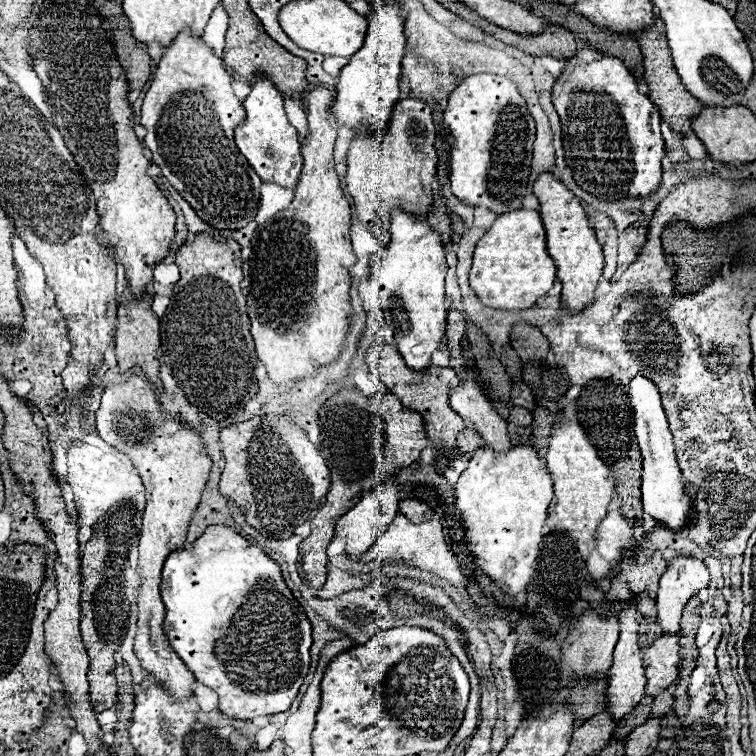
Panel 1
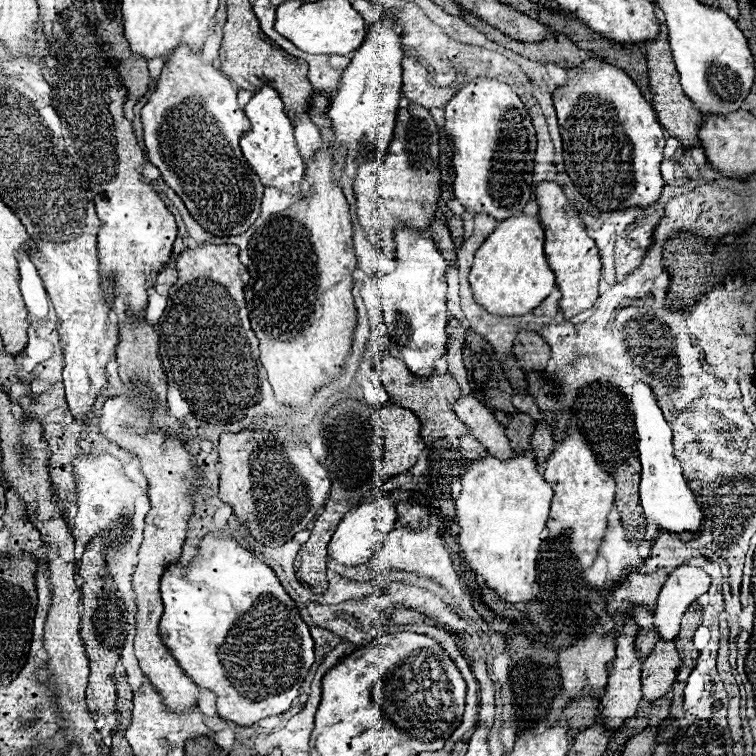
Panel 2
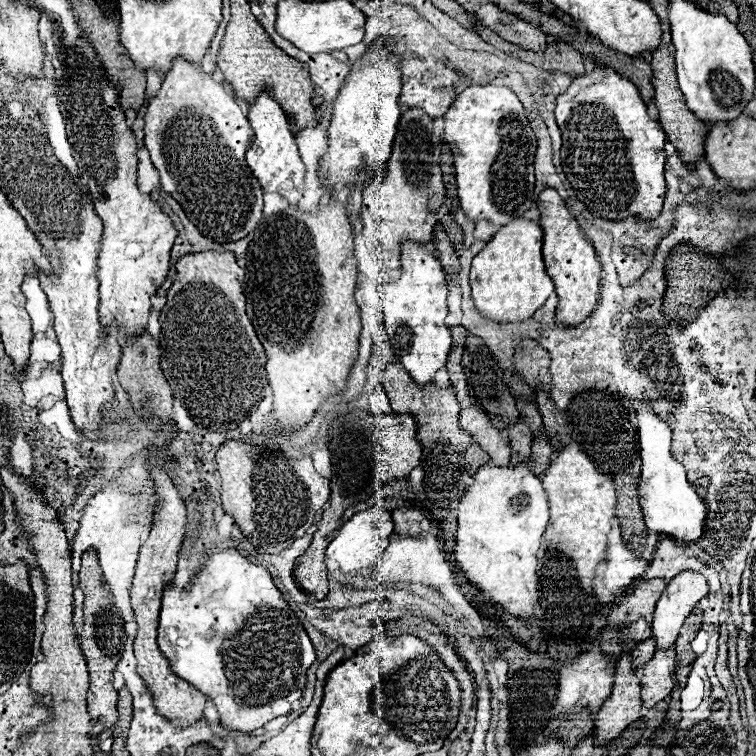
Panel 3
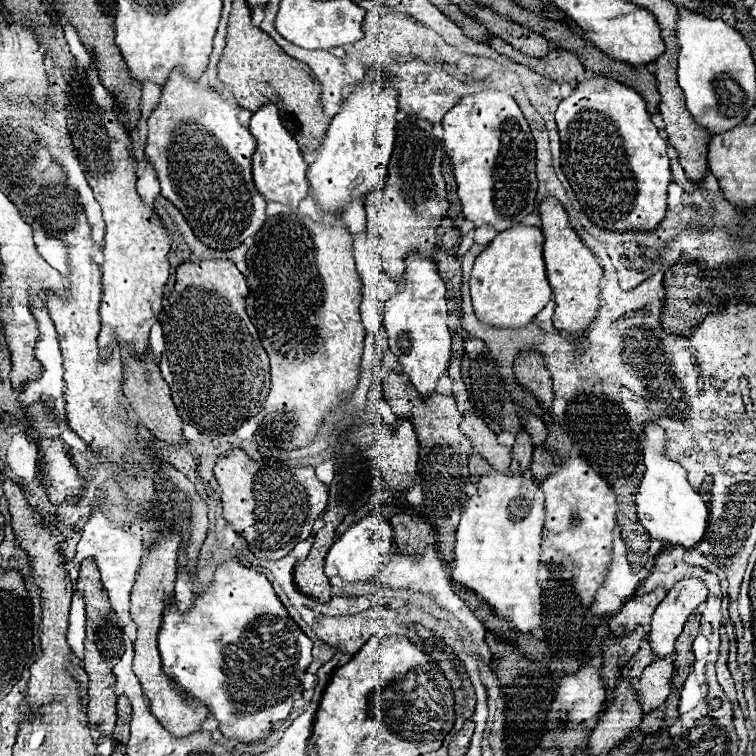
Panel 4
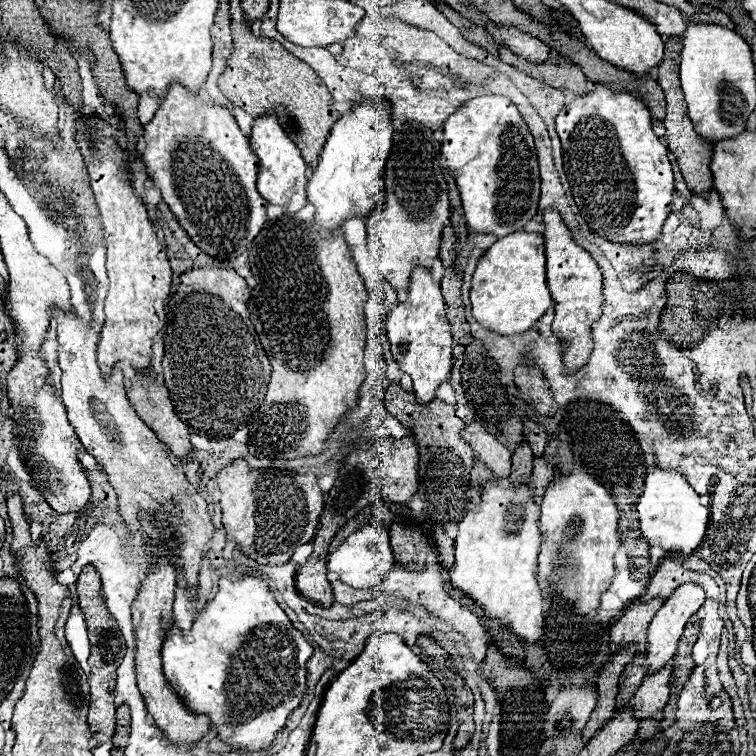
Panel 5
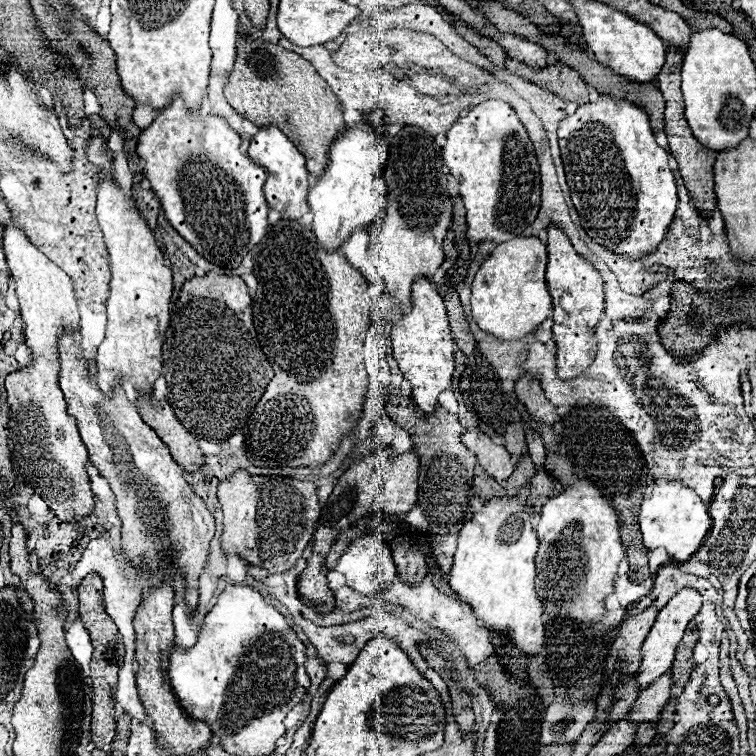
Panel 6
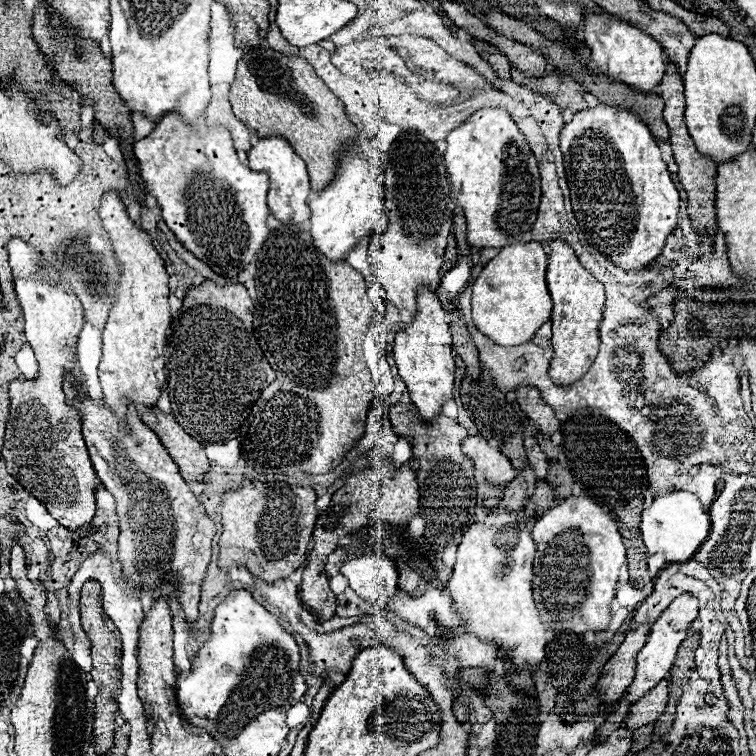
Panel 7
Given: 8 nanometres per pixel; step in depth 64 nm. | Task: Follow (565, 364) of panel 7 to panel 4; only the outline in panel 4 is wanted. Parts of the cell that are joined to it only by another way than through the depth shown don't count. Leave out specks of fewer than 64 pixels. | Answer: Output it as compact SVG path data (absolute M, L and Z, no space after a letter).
M546 198L540 202L542 216L542 232L544 232L544 262L548 280L554 292L556 310L554 310L554 328L574 334L580 332L598 312L600 308L600 280L602 266L590 248L580 240L576 230L568 222L568 214L564 206L556 198Z

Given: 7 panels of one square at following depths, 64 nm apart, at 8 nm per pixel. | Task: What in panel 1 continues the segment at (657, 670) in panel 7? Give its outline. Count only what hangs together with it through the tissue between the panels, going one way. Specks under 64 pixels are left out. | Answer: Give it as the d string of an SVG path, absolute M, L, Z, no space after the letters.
M676 556L670 560L666 572L660 578L660 590L656 596L658 622L664 632L678 632L684 604L706 588L710 572L702 560L694 556Z

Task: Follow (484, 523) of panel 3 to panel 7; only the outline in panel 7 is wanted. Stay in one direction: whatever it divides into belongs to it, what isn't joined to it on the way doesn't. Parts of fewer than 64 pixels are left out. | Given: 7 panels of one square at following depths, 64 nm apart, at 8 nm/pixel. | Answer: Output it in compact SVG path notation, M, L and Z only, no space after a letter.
M496 508L464 532L454 572L448 580L450 596L456 610L462 612L466 628L478 638L490 640L496 650L504 650L518 668L540 666L546 656L546 630L532 598L534 554L536 544L526 526L526 516Z

